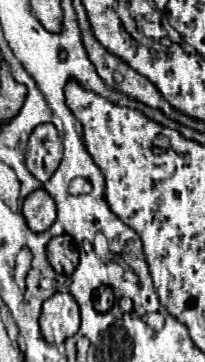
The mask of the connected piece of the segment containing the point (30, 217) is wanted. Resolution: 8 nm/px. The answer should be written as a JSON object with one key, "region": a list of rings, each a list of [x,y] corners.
{"region":[[[38,188],[34,192],[30,192],[26,198],[24,198],[24,204],[22,204],[22,212],[24,212],[24,218],[30,226],[32,232],[44,232],[46,228],[52,226],[52,222],[56,220],[56,206],[54,206],[54,200],[52,196]]]}

